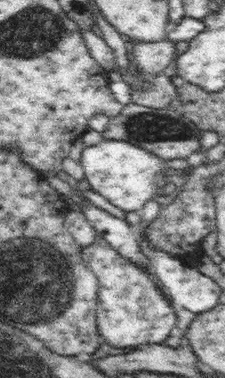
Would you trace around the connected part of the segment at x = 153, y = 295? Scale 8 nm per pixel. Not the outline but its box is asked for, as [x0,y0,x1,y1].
[82,235,177,348]

